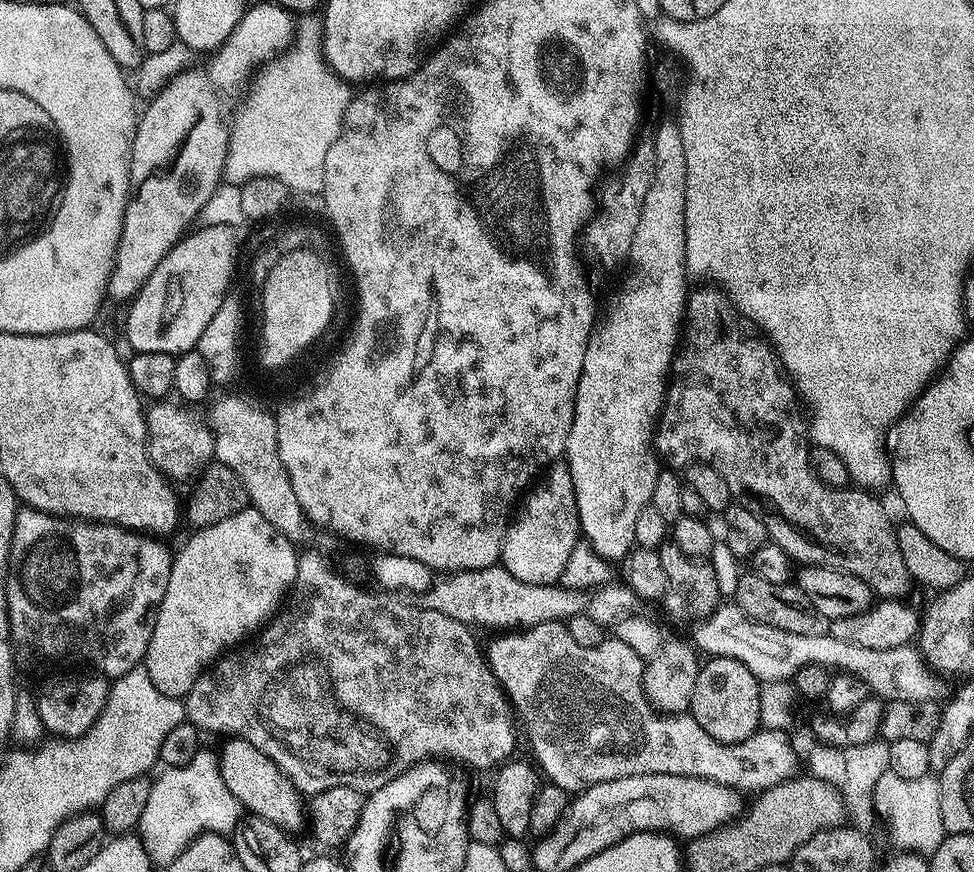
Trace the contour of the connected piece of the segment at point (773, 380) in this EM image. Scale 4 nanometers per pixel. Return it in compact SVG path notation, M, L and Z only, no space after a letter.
M716 286L708 287L712 288L693 287L688 293L688 307L684 309L682 325L682 343L677 347L676 357L672 359L668 391L664 393L664 406L660 409L660 415L656 422L654 451L657 457L672 470L683 470L688 467L690 461L708 464L714 470L718 470L718 474L722 474L722 478L726 478L726 486L730 486L733 501L742 503L750 510L754 510L754 514L758 514L758 518L762 518L762 522L766 526L769 541L782 546L782 550L789 558L795 563L797 560L797 565L817 564L823 568L833 568L839 572L854 574L854 578L862 578L862 582L866 582L866 586L870 586L872 593L880 598L907 597L908 587L913 587L914 581L906 570L906 562L902 562L902 554L898 551L894 524L893 521L888 521L887 510L880 505L879 498L871 491L859 486L832 488L828 484L823 484L817 478L816 471L812 468L812 453L808 437L810 424L806 419L806 412L804 418L804 412L800 409L800 404L802 405L801 397L798 395L795 383L786 375L785 365L781 360L780 353L773 347L772 341L762 335L757 325L736 310L727 291Z

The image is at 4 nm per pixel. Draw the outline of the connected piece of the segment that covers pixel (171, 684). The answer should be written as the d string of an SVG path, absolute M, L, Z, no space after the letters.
M251 506L243 508L238 514L230 514L230 518L225 518L223 522L214 522L214 526L197 528L191 534L193 536L181 546L180 553L177 551L173 555L170 582L166 586L166 594L160 603L160 609L154 622L154 634L150 638L150 646L146 650L142 665L150 674L151 681L158 686L158 690L162 690L162 694L177 698L187 696L190 686L194 686L194 682L200 677L200 673L205 671L213 662L219 660L229 650L235 649L245 639L243 636L247 632L253 631L252 633L255 633L276 615L278 609L285 603L296 577L296 561L298 559L297 545L293 544L291 540L287 540L274 526L270 526L270 522L266 522L266 518L262 518L260 511Z

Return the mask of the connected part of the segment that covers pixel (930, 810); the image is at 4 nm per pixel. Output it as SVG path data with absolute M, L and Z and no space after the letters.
M884 770L877 775L871 794L874 811L879 817L886 816L888 832L897 849L931 854L941 845L946 833L942 826L940 781L935 775L906 779Z

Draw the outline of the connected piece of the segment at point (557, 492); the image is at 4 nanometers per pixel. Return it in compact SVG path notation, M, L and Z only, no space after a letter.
M557 462L539 477L535 487L523 497L514 519L508 525L500 560L503 568L522 582L555 585L566 570L570 550L574 550L581 536L574 480L570 478L567 463Z

